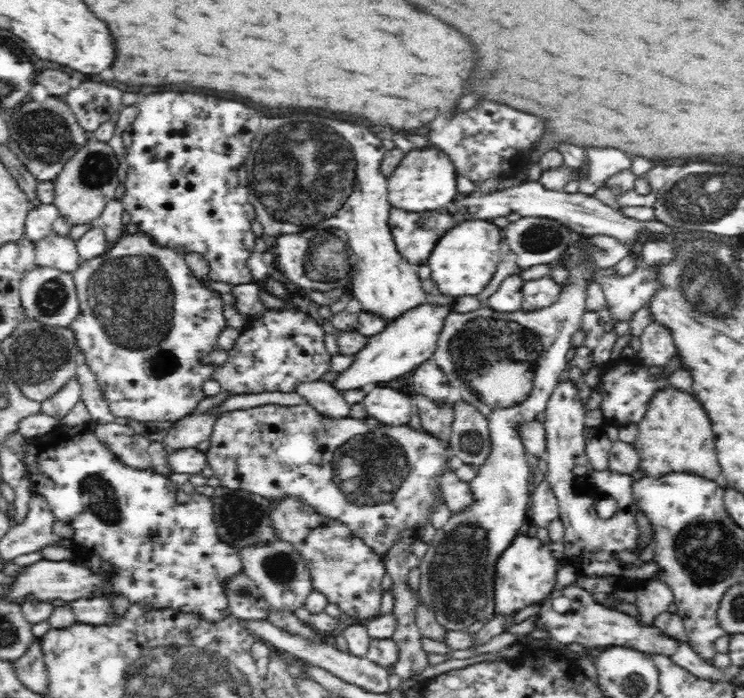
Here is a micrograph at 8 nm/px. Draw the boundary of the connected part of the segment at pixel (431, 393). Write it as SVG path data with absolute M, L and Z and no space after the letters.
M432 357L414 369L412 386L417 394L425 394L439 402L448 400L451 388L447 374L444 374Z

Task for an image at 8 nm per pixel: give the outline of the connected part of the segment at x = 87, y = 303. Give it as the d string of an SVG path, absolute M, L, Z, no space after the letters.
M142 233L124 234L114 245L100 256L85 259L78 270L73 271L77 294L79 295L79 314L70 328L75 334L79 350L85 356L89 369L97 376L97 382L103 397L108 401L114 416L125 417L138 421L140 425L149 421L171 421L174 423L186 415L192 414L195 407L205 398L203 385L212 379L212 370L216 364L204 362L204 357L218 348L216 338L220 330L224 330L223 301L221 293L208 289L202 279L193 275L192 270L184 261L186 252L158 246L148 235Z

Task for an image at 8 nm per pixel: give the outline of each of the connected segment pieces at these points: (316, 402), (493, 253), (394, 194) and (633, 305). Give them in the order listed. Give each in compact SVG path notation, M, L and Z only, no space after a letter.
M306 382L296 386L295 391L304 396L307 404L312 405L319 414L327 415L328 418L349 416L351 405L344 399L342 392L329 382Z
M469 219L458 223L440 238L426 264L431 268L431 278L441 294L457 299L477 295L486 288L500 261L500 228L490 220Z
M436 148L408 152L400 162L400 166L394 170L394 174L387 179L388 199L391 206L408 213L420 213L452 206L455 203L452 200L460 196L456 189L456 174L452 164L450 158Z
M638 267L627 276L618 275L613 269L599 269L593 280L600 283L606 306L615 321L629 321L635 312L648 304L657 280L652 270Z

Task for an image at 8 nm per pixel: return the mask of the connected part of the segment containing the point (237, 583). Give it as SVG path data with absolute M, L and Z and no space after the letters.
M244 571L223 580L223 588L228 600L228 613L244 621L267 619L270 604L262 599L256 584Z

